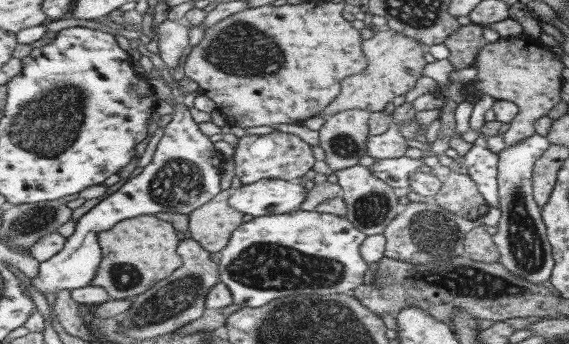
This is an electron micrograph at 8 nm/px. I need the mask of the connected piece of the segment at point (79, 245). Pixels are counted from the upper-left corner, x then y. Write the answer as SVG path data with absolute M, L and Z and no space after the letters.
M177 102L175 106L172 121L166 125L151 162L135 178L123 181L117 191L81 216L75 231L67 238L65 247L51 259L40 263L39 276L32 281L41 294L57 295L62 289L75 290L91 285L103 260L97 233L135 216L155 213L190 214L221 191L219 185L226 157L215 150L209 136L199 130L187 106Z

